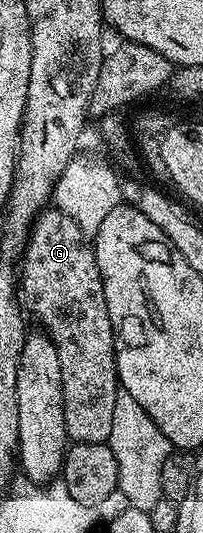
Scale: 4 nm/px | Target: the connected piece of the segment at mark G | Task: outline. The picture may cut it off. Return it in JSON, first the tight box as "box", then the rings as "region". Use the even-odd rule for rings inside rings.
{"box":[20,210,120,443],"region":[[[43,210],[30,228],[30,238],[20,255],[20,295],[25,306],[43,323],[60,357],[64,389],[64,425],[67,440],[74,443],[105,443],[112,433],[112,408],[120,394],[118,370],[114,364],[114,330],[104,301],[104,287],[88,237],[62,211]]]}

